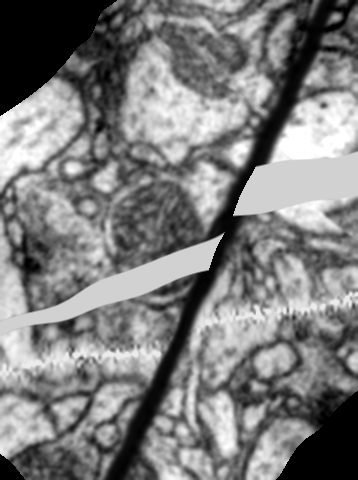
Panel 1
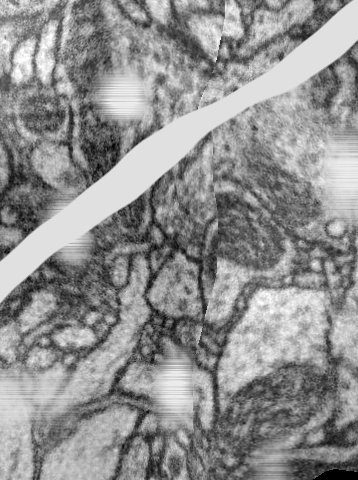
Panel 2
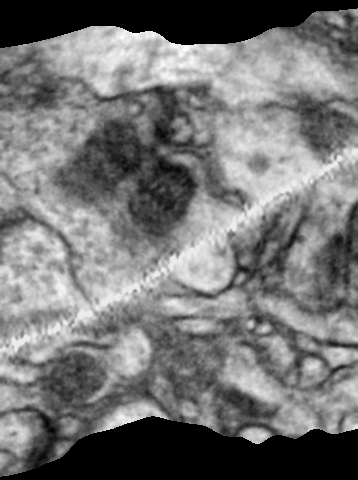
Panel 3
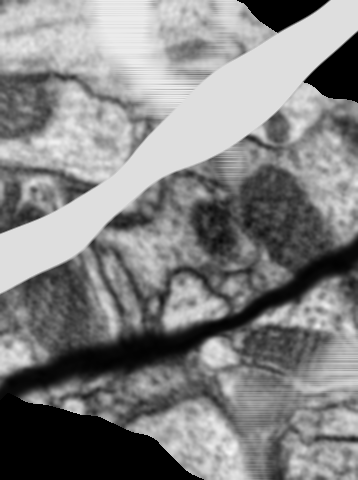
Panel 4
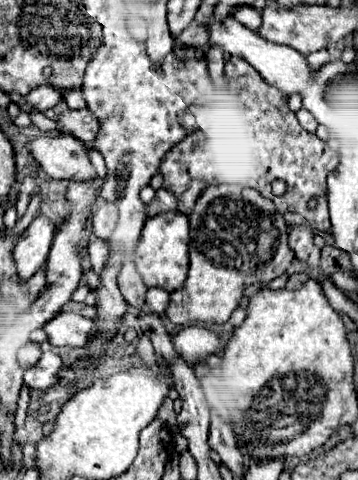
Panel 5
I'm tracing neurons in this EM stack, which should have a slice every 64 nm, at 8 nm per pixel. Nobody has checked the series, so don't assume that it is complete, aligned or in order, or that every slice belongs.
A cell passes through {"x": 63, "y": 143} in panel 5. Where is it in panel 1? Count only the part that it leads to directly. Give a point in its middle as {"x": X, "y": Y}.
{"x": 217, "y": 412}

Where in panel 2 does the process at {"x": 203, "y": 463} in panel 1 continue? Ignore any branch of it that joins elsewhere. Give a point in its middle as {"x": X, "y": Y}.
{"x": 22, "y": 74}

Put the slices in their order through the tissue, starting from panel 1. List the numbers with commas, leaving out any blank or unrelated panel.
1, 5, 2, 3, 4

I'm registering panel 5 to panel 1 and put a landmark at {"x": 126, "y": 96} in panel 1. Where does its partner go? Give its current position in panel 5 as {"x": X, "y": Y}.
{"x": 336, "y": 305}

